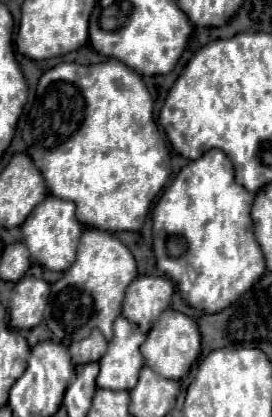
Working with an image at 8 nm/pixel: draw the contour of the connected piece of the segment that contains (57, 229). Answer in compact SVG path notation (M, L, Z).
M49 195L43 203L39 203L33 209L33 213L23 223L21 231L23 231L23 241L35 263L39 263L41 267L47 267L51 271L67 271L75 261L83 225L75 217L73 201L65 201L65 199Z

